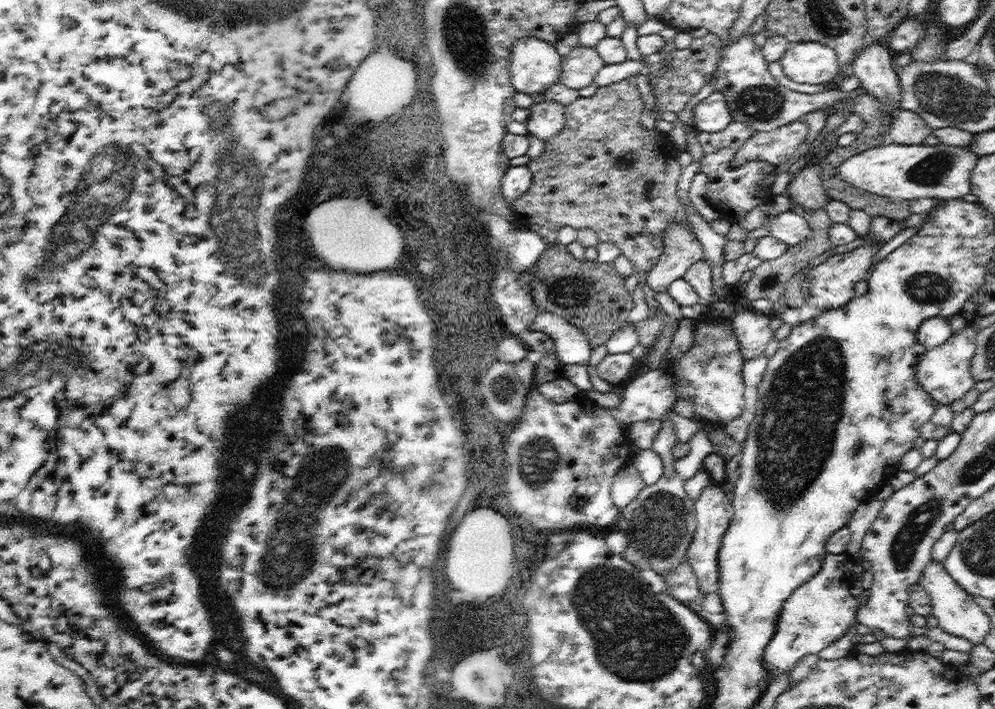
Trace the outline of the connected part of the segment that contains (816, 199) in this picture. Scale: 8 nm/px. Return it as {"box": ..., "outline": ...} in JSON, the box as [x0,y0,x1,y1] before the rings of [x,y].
{"box":[785,162,829,210],"outline":[[[807,162],[799,172],[795,172],[791,176],[791,182],[789,182],[785,194],[801,210],[823,208],[827,204],[829,196],[821,186],[821,166]]]}

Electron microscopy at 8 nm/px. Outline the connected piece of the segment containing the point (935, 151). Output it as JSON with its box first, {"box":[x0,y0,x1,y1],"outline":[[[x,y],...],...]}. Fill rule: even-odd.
{"box":[839,142,977,200],"outline":[[[887,142],[885,146],[869,148],[861,154],[847,158],[839,164],[839,180],[847,182],[847,186],[865,190],[879,198],[887,200],[917,200],[917,198],[941,198],[941,200],[955,200],[971,194],[971,170],[977,158],[969,154],[965,148],[955,146],[915,146],[915,144],[893,144]]]}

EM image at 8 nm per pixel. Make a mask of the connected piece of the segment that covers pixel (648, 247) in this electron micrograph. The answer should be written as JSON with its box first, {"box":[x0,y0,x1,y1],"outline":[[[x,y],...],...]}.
{"box":[511,78,691,274],"outline":[[[625,78],[625,80],[617,82],[617,84],[597,88],[593,96],[589,96],[589,98],[577,98],[577,100],[573,100],[571,104],[567,104],[567,106],[565,106],[565,124],[563,124],[563,128],[559,130],[559,134],[553,136],[553,138],[543,140],[541,156],[537,156],[535,160],[529,160],[529,162],[527,162],[527,168],[529,168],[529,172],[533,174],[533,184],[531,184],[531,188],[529,188],[525,194],[521,194],[521,196],[511,204],[511,212],[513,212],[515,220],[517,220],[517,224],[523,226],[523,228],[527,228],[527,230],[531,230],[531,232],[537,232],[537,234],[541,236],[541,240],[547,242],[547,244],[553,244],[553,242],[557,240],[557,230],[559,230],[561,226],[571,226],[573,230],[591,228],[591,230],[597,232],[599,242],[605,242],[605,240],[607,240],[607,242],[613,242],[613,244],[621,250],[621,256],[625,256],[627,260],[633,262],[633,272],[635,272],[635,274],[639,274],[639,272],[649,272],[649,270],[655,266],[655,262],[659,260],[661,252],[663,252],[661,240],[663,240],[663,234],[665,234],[665,230],[667,230],[667,226],[669,226],[669,220],[677,220],[677,222],[681,222],[681,224],[687,224],[689,230],[691,230],[691,224],[687,222],[683,204],[681,204],[679,198],[675,196],[675,194],[677,194],[677,180],[679,180],[679,176],[681,176],[681,172],[683,172],[683,166],[677,164],[677,152],[671,148],[669,136],[659,136],[657,132],[651,132],[651,130],[647,130],[647,128],[643,128],[643,126],[639,124],[641,112],[643,112],[643,102],[641,102],[641,94],[637,92],[635,78]]]}

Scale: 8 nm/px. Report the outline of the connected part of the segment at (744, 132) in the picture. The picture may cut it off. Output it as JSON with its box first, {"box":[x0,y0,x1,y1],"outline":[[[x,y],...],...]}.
{"box":[697,122,781,224],"outline":[[[731,122],[725,130],[721,132],[701,132],[697,134],[697,140],[703,150],[703,160],[699,162],[699,172],[707,174],[707,184],[705,184],[705,200],[709,202],[711,208],[723,212],[723,220],[729,224],[737,224],[741,216],[745,216],[749,210],[769,204],[773,200],[771,194],[771,184],[775,176],[779,174],[781,168],[775,168],[773,164],[765,162],[745,162],[741,166],[733,166],[733,158],[737,150],[753,136],[753,132],[745,124],[735,124]]]}

